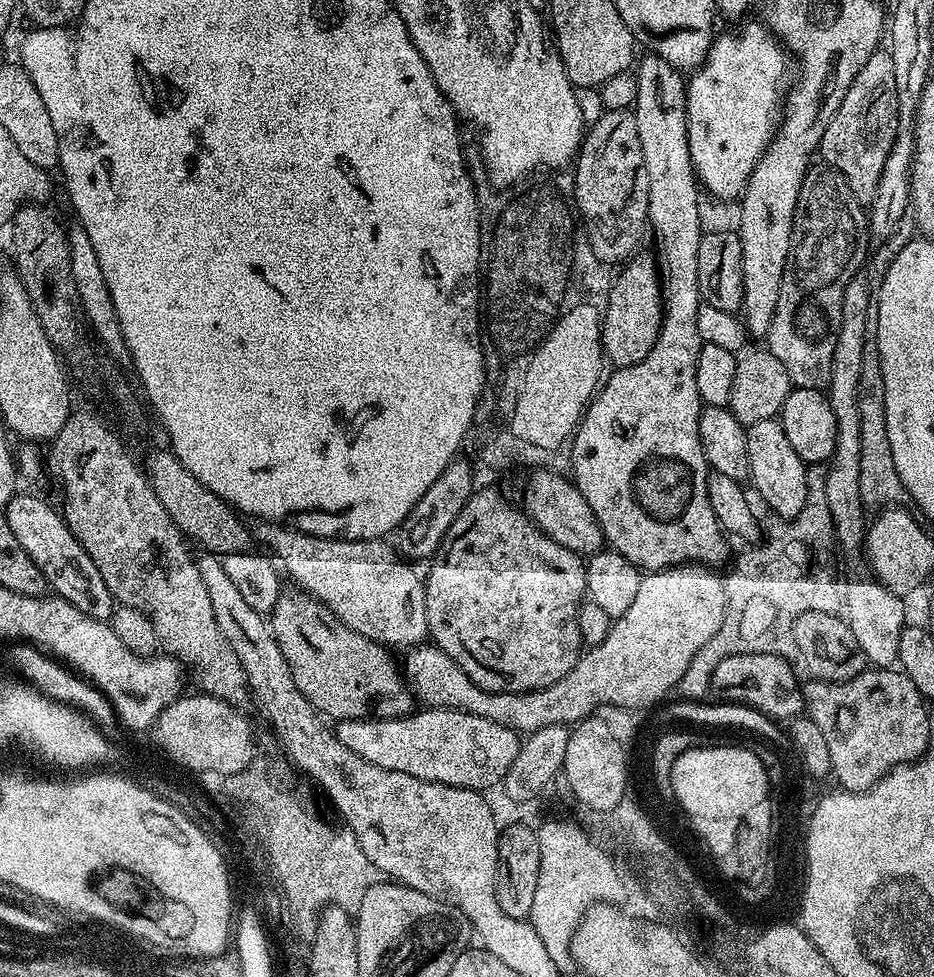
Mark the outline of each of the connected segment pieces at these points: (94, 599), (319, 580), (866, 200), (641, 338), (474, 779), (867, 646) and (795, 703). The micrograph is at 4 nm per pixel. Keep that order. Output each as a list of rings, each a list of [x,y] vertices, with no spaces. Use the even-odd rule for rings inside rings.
[[[23,492],[13,496],[11,502],[2,508],[2,515],[19,546],[33,560],[34,566],[47,580],[47,587],[56,591],[53,593],[59,599],[70,602],[90,618],[107,621],[114,611],[114,598],[106,582],[102,582],[98,566],[94,566],[90,554],[86,554],[80,539],[72,533],[57,509],[55,512],[42,497]]]
[[[260,522],[255,526],[257,527],[254,528],[255,543],[265,544],[269,548],[267,551],[282,565],[283,571],[287,575],[289,572],[300,583],[297,585],[309,596],[327,604],[338,619],[346,626],[350,626],[350,630],[368,636],[376,643],[385,646],[393,646],[392,644],[419,646],[429,639],[424,580],[421,573],[419,576],[411,568],[413,565],[402,558],[393,545],[391,548],[387,544],[389,542],[387,539],[333,540],[330,536],[311,536],[309,532],[300,532],[294,527],[283,524]]]
[[[877,50],[866,58],[866,66],[858,70],[858,78],[846,90],[846,98],[838,106],[834,118],[826,126],[822,134],[822,142],[818,149],[819,155],[824,155],[823,163],[846,178],[854,198],[859,204],[871,205],[874,194],[878,194],[878,180],[882,178],[882,168],[886,166],[886,156],[894,146],[894,138],[898,130],[898,90],[894,90],[894,58],[891,51]]]
[[[639,256],[629,259],[623,265],[623,268],[625,267],[624,273],[615,277],[612,293],[606,302],[604,322],[600,325],[600,343],[604,349],[607,363],[613,369],[634,366],[638,362],[642,362],[642,358],[646,358],[646,354],[650,354],[664,321],[664,297],[662,295],[662,280],[658,275],[657,261],[653,257],[651,260],[648,256]]]
[[[425,707],[422,711],[389,720],[341,720],[334,731],[342,746],[366,758],[366,762],[410,774],[419,780],[473,790],[485,790],[491,784],[499,785],[503,781],[516,756],[517,733],[494,722],[486,722],[486,718],[453,708]]]
[[[852,580],[848,589],[842,592],[842,604],[848,607],[846,619],[858,638],[858,646],[862,646],[862,654],[869,665],[876,668],[886,668],[895,665],[898,661],[898,638],[902,638],[902,630],[906,626],[904,620],[904,604],[899,595],[889,592],[879,580]]]
[[[775,651],[735,654],[715,667],[711,691],[720,695],[717,697],[721,701],[755,708],[773,721],[791,721],[805,711],[806,705],[802,680],[796,677],[795,670],[788,664],[791,663]]]

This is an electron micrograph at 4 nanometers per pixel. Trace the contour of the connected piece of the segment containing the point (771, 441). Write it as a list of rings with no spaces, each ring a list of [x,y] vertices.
[[[779,419],[763,420],[747,425],[746,447],[748,449],[748,474],[750,484],[768,503],[773,517],[792,520],[806,503],[807,472],[804,460],[794,454],[794,446],[786,439],[786,430],[782,430]]]

